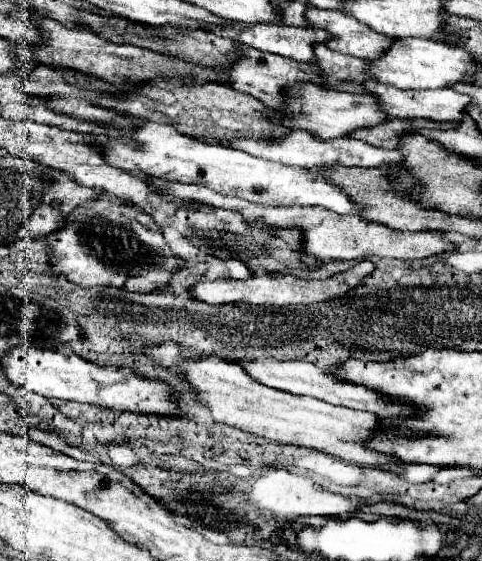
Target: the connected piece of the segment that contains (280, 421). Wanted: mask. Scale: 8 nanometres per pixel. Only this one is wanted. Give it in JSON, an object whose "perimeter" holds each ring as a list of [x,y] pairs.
{"perimeter":[[[163,343],[153,349],[145,349],[145,355],[149,355],[153,361],[173,367],[181,365],[185,379],[189,385],[195,389],[197,397],[209,407],[213,419],[217,423],[233,425],[241,431],[271,439],[271,441],[281,441],[281,443],[291,443],[291,445],[303,445],[303,447],[313,447],[325,453],[331,453],[339,459],[345,459],[347,463],[357,463],[357,465],[367,465],[367,467],[383,467],[385,463],[403,463],[401,459],[383,455],[375,449],[365,447],[367,441],[377,433],[379,429],[379,417],[375,413],[367,411],[355,411],[355,409],[345,409],[339,405],[331,405],[325,401],[319,401],[315,397],[299,397],[291,395],[279,389],[271,389],[255,379],[251,379],[239,363],[233,361],[223,361],[215,357],[203,357],[203,359],[183,359],[183,347],[177,343]]]}

